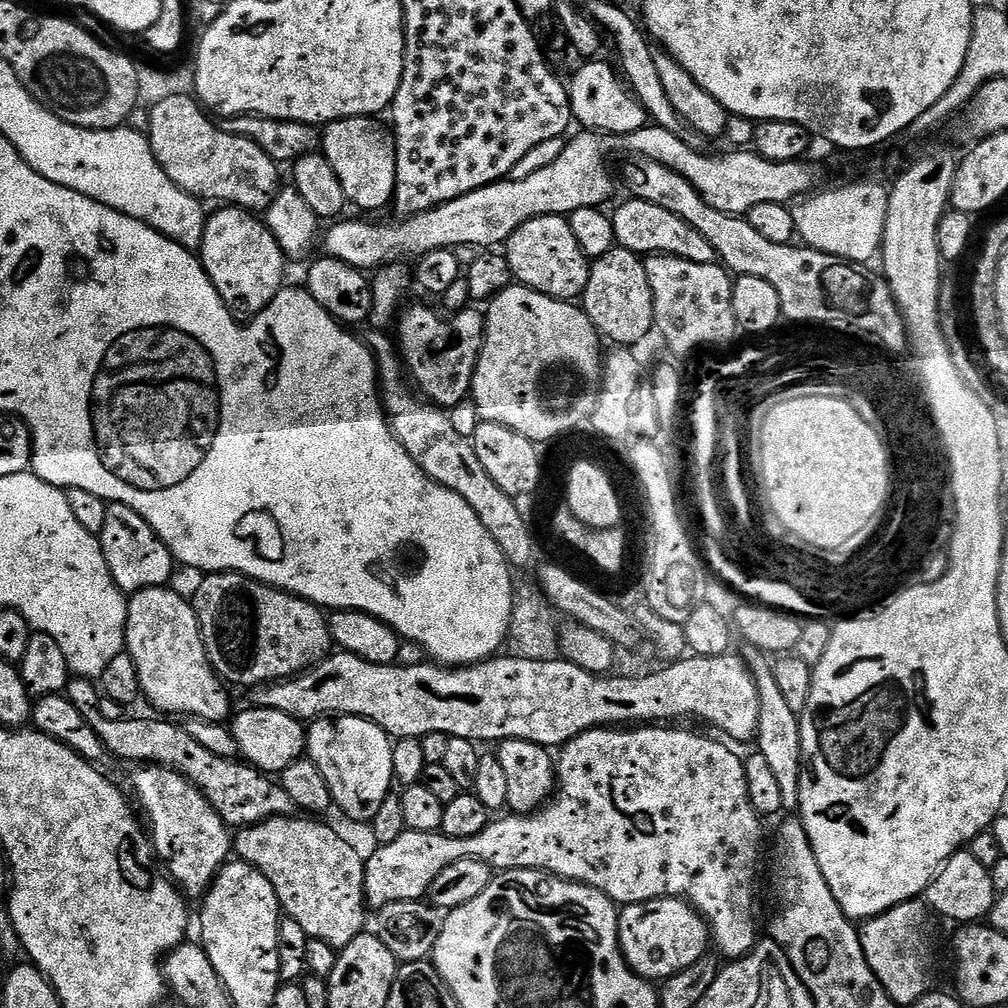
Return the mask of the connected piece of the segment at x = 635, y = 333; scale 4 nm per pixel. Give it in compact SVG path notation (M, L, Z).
M619 246L595 257L588 269L582 307L605 341L613 340L616 346L636 346L632 344L646 339L654 328L654 302L643 259Z

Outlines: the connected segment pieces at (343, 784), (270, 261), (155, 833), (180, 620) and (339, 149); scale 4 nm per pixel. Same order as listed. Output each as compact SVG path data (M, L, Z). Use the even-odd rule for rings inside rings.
M361 716L317 718L306 728L307 759L313 760L318 770L322 770L335 807L341 808L352 820L371 822L393 791L392 746L389 733Z
M220 206L217 209L213 216L211 213L205 219L202 242L198 249L198 259L203 264L210 282L224 299L224 305L233 314L240 318L244 318L243 316L259 317L261 310L280 293L280 289L285 283L284 263L286 263L286 257L267 223L261 217L260 220L256 217L259 215L235 206Z
M144 766L137 772L140 773L136 776L136 800L140 803L142 816L144 811L143 819L150 833L152 851L167 875L189 897L203 897L216 879L217 872L229 863L233 855L233 833L214 806L210 806L208 799L182 774L159 766Z
M168 586L147 588L131 593L128 600L124 642L126 654L138 666L143 699L160 711L157 713L172 718L193 716L215 724L225 723L234 712L229 689L208 661L195 607L170 589Z
M351 116L345 120L334 120L322 128L322 155L334 166L338 182L342 182L344 199L349 205L364 212L376 212L393 201L396 190L396 141L387 127L379 124L379 119L367 116Z

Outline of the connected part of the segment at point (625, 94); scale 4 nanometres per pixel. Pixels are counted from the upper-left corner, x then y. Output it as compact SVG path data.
M592 58L572 76L572 84L567 85L568 101L572 107L572 119L584 130L591 130L610 136L634 134L634 130L649 123L648 115L635 96L625 86L617 69L611 63L603 64L600 58Z

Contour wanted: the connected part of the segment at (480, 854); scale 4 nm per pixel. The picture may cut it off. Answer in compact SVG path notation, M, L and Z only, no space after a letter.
M605 726L591 728L590 731L574 737L559 749L556 760L556 789L548 803L535 812L527 814L504 814L489 822L480 833L468 838L448 837L443 832L409 832L404 831L394 842L379 845L376 853L364 861L364 899L373 909L380 909L387 903L403 900L423 901L430 890L430 882L459 860L481 860L494 870L510 868L538 868L563 880L575 880L577 884L588 884L602 894L606 894L617 905L637 904L647 900L657 900L663 896L674 896L677 900L687 900L710 925L710 936L714 948L721 957L729 961L738 960L752 951L758 943L756 937L756 867L760 864L760 843L764 840L762 818L750 802L746 790L746 772L744 760L736 752L727 748L727 743L719 744L708 736L699 736L696 732L683 732L680 726Z

